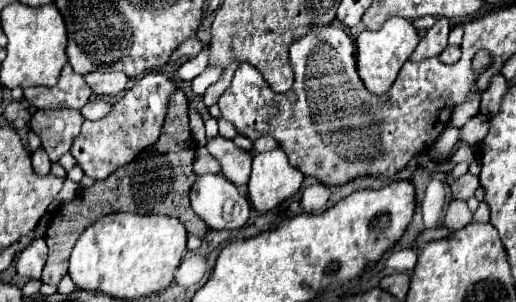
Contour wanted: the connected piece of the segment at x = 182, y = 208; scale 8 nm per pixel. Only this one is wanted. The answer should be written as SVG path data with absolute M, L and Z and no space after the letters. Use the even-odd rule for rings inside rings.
M178 90L174 92L174 96L170 96L170 106L168 106L166 126L162 130L162 136L150 150L146 150L134 162L110 174L106 180L98 180L94 182L94 186L80 190L72 202L68 202L66 206L60 206L54 212L50 226L46 230L46 242L48 242L50 254L42 272L42 282L58 284L62 276L68 274L68 258L80 232L88 224L92 224L98 216L104 216L110 212L174 216L186 226L188 234L204 238L204 234L208 232L208 226L204 224L204 220L200 220L194 214L188 200L188 192L196 180L192 172L194 154L196 154L196 142L188 126L188 98L184 96L182 90Z

